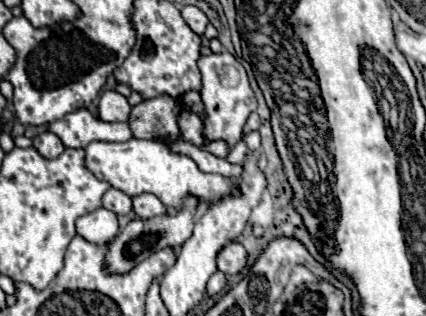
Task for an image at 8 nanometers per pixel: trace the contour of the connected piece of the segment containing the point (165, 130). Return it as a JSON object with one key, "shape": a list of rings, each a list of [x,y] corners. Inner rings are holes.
{"shape":[[[156,96],[132,108],[130,128],[136,138],[150,138],[150,140],[162,138],[170,142],[180,134],[176,122],[178,112],[180,112],[180,102],[176,98]]]}

